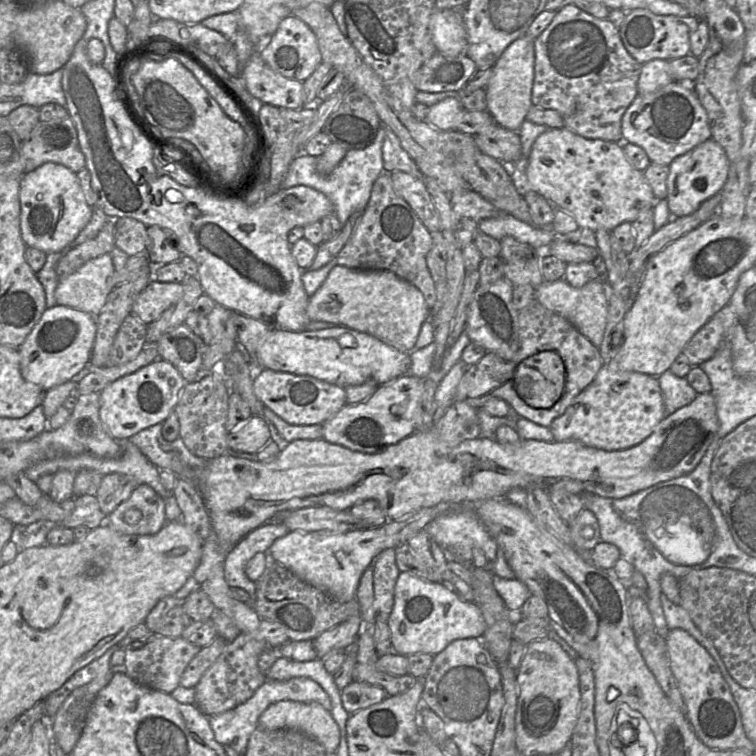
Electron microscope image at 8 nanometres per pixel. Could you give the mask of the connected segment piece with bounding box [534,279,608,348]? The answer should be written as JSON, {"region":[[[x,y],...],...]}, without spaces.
{"region":[[[565,279],[553,282],[544,281],[534,291],[534,298],[545,308],[569,320],[597,348],[604,338],[607,322],[608,299],[604,279],[595,279],[580,288],[571,286]]]}

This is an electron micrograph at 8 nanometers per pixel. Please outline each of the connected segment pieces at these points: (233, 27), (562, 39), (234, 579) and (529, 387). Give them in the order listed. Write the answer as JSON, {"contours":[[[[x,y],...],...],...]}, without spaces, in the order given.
{"contours":[[[[227,12],[213,15],[202,20],[200,24],[223,34],[234,44],[241,72],[242,67],[255,52],[255,46],[241,27],[238,13]]],[[[573,4],[562,5],[551,23],[534,39],[532,105],[558,112],[563,119],[563,127],[584,138],[621,143],[622,117],[638,96],[641,66],[626,50],[619,28],[608,18],[596,18]]],[[[266,522],[261,526],[255,528],[244,536],[229,552],[224,562],[224,577],[226,583],[230,587],[238,587],[244,589],[250,596],[250,598],[255,599],[256,604],[256,588],[255,582],[251,581],[246,573],[245,567],[247,562],[258,552],[266,552],[275,540],[285,536],[289,533],[289,529],[283,523],[269,523]]],[[[542,351],[522,360],[513,383],[519,397],[534,408],[550,408],[561,397],[565,384],[565,365],[554,351]]]]}

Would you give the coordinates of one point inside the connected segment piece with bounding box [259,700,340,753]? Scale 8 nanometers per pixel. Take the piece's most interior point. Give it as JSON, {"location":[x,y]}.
{"location":[311,718]}

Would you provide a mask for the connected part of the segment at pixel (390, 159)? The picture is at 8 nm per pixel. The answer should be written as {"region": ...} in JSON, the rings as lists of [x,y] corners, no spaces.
{"region":[[[384,125],[382,127],[385,129],[385,138],[382,147],[384,171],[401,171],[419,180],[423,180],[424,175],[409,154],[403,149],[398,137],[389,127],[385,127]]]}

